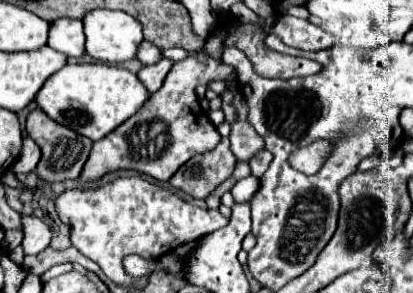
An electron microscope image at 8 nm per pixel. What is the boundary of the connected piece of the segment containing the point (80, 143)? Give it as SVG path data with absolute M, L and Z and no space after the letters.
M35 109L29 113L27 117L27 133L29 137L41 147L41 159L35 167L35 175L41 179L41 181L47 181L47 183L59 183L59 181L67 181L67 179L77 179L79 173L81 173L81 167L83 163L87 161L89 157L89 151L91 151L91 145L93 141L55 123L53 119L49 119L41 109Z

